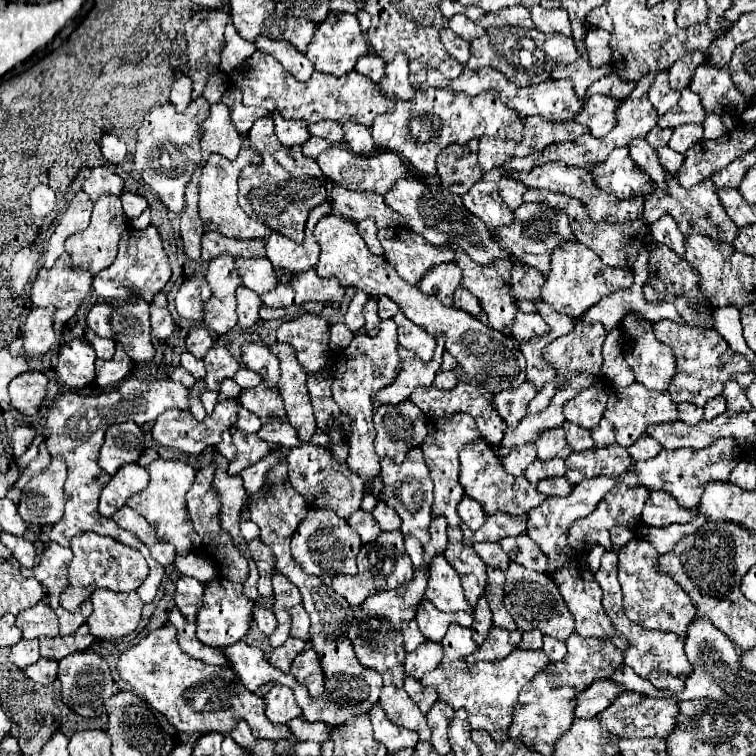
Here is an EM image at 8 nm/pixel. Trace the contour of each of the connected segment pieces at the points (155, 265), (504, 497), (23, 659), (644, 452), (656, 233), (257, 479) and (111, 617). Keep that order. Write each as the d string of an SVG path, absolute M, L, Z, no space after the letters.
M148 226L146 230L128 228L120 238L118 258L106 270L94 276L94 290L104 300L122 300L122 298L128 298L128 294L134 290L138 296L150 302L154 294L168 284L170 274L172 270L168 264L168 256L162 250L162 240L158 236L156 226Z
M476 438L460 450L460 484L464 486L466 496L478 500L484 506L484 512L488 516L504 512L522 518L532 508L540 506L546 500L546 496L540 494L536 486L530 484L524 476L504 474L504 468L500 466L500 458L492 452L492 446L484 438Z
M20 640L10 650L10 662L16 664L20 670L34 664L40 658L38 654L38 640Z
M640 436L640 438L628 448L632 460L636 460L636 462L638 462L638 460L654 458L660 450L662 450L662 446L660 446L654 438L650 438L650 436Z
M664 214L662 218L658 218L652 224L652 238L656 242L666 244L668 248L678 252L680 256L684 256L684 234L680 232L676 220L670 214Z
M270 452L270 454L266 454L260 462L256 462L254 466L250 466L248 470L242 472L244 488L248 490L250 496L252 496L256 490L260 490L260 486L264 484L264 474L268 472L268 466L272 466L272 462L276 462L278 456L280 456L280 452Z
M96 590L92 594L94 612L88 618L90 634L98 640L114 640L132 634L142 616L142 602L136 592L116 594L112 590Z

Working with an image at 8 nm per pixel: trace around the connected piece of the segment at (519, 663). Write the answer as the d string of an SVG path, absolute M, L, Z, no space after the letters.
M452 624L442 640L442 662L436 670L428 672L422 678L424 686L434 686L438 692L438 698L442 702L448 702L454 710L464 708L468 712L468 722L472 728L486 730L494 742L508 740L508 728L512 724L512 712L518 702L518 694L526 682L534 678L540 670L544 670L550 660L542 650L514 650L508 658L496 660L496 662L476 662L474 666L466 664L462 658L472 654L476 650L476 642L472 640L470 628L464 628L460 624Z

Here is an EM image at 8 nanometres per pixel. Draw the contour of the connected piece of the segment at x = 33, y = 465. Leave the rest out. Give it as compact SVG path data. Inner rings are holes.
M42 442L42 444L40 444L40 452L38 452L38 456L24 468L20 480L16 482L16 488L22 488L30 478L34 478L36 474L40 474L40 470L44 470L44 466L48 466L48 462L50 462L50 452L48 452L46 444Z

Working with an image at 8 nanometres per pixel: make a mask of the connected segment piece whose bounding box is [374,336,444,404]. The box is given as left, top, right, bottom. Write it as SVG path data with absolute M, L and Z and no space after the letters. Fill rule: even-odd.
M436 336L436 350L434 350L434 358L430 362L422 362L414 352L398 346L398 354L402 360L400 374L398 374L396 382L378 390L378 394L374 396L376 402L378 404L398 404L398 402L404 402L412 394L414 388L432 386L436 370L440 368L442 352L444 352L444 336Z

